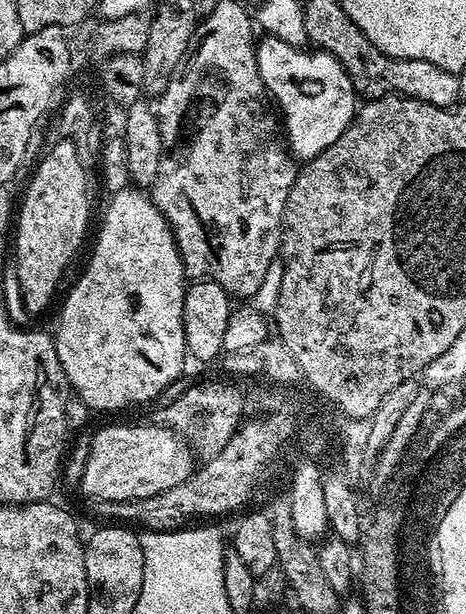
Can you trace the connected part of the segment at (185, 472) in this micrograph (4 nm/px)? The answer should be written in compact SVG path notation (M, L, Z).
M160 423L137 424L132 428L129 424L113 424L110 428L101 428L93 436L93 441L89 444L89 457L85 460L85 469L81 472L81 488L87 495L93 496L94 501L98 500L138 500L139 498L151 498L163 490L171 490L171 486L179 486L195 470L195 464L189 461L188 456L183 452L177 452L178 437L169 428L161 427Z

